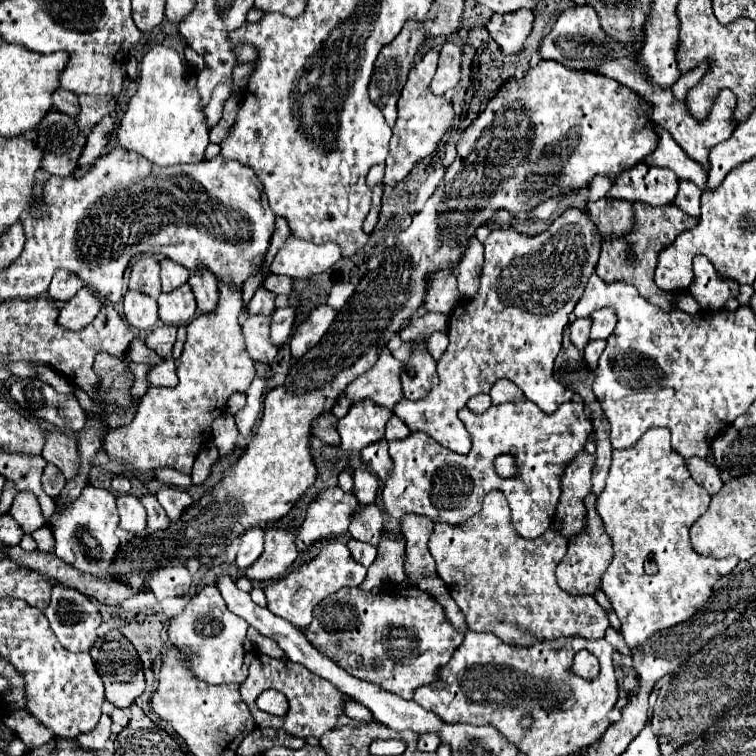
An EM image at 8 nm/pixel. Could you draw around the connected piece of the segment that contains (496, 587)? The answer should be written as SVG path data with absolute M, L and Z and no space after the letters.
M491 491L485 497L481 513L471 517L467 523L437 523L429 539L429 551L437 563L439 577L449 587L449 593L463 611L471 631L491 631L511 645L529 647L535 641L575 635L585 639L601 639L609 627L607 613L591 595L573 597L565 593L555 581L555 567L567 553L567 539L555 531L545 531L543 537L537 539L523 539L511 525L511 509L501 491Z

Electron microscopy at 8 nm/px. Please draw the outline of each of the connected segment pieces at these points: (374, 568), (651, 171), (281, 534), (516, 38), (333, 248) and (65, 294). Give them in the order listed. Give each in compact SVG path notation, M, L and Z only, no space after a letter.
M383 539L377 547L377 559L373 565L367 569L367 579L361 583L363 589L373 589L393 581L395 584L405 581L405 541L393 541L393 539Z
M645 163L633 165L613 179L609 189L611 199L641 201L647 205L669 205L675 199L677 177L671 169L659 169Z
M269 527L265 531L265 551L245 571L245 577L249 577L251 581L273 581L279 575L283 575L299 555L295 541L297 531Z
M521 9L515 13L497 13L489 19L487 31L499 45L503 55L517 55L525 49L525 41L533 29L533 11Z
M291 235L277 251L269 269L275 275L287 275L291 279L309 279L327 271L339 259L341 249L335 243L315 245Z
M61 269L61 271L55 271L55 277L49 285L49 291L47 295L53 299L53 301L59 301L59 303L65 303L69 301L79 289L81 289L81 279L75 277L73 273Z

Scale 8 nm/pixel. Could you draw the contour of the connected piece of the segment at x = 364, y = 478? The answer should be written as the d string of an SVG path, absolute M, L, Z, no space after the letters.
M355 469L355 487L353 487L353 495L363 503L363 505L371 505L377 497L379 491L379 477L375 473L369 473L367 469Z

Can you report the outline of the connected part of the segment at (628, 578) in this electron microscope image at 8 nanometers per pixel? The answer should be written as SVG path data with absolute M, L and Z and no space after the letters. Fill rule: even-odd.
M653 427L637 445L613 451L607 485L595 503L613 543L613 561L603 573L599 589L617 613L629 647L639 647L655 631L695 617L711 597L715 581L739 563L737 557L713 559L693 551L689 529L707 511L711 495L691 479L685 459L673 453L669 439L669 429ZM649 555L655 557L659 567L655 575L643 571Z

